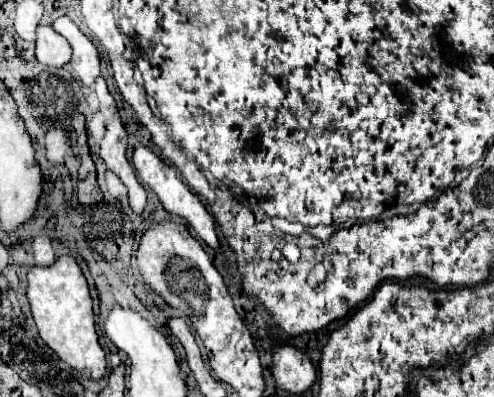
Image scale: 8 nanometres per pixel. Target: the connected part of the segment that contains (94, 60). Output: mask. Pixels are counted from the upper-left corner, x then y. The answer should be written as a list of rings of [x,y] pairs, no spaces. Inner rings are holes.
[[[62,16],[58,18],[52,28],[56,32],[60,32],[68,44],[72,46],[72,60],[70,66],[76,72],[76,76],[86,84],[86,86],[94,86],[96,78],[100,76],[100,60],[98,60],[98,50],[96,46],[78,30],[78,26],[68,18]]]

